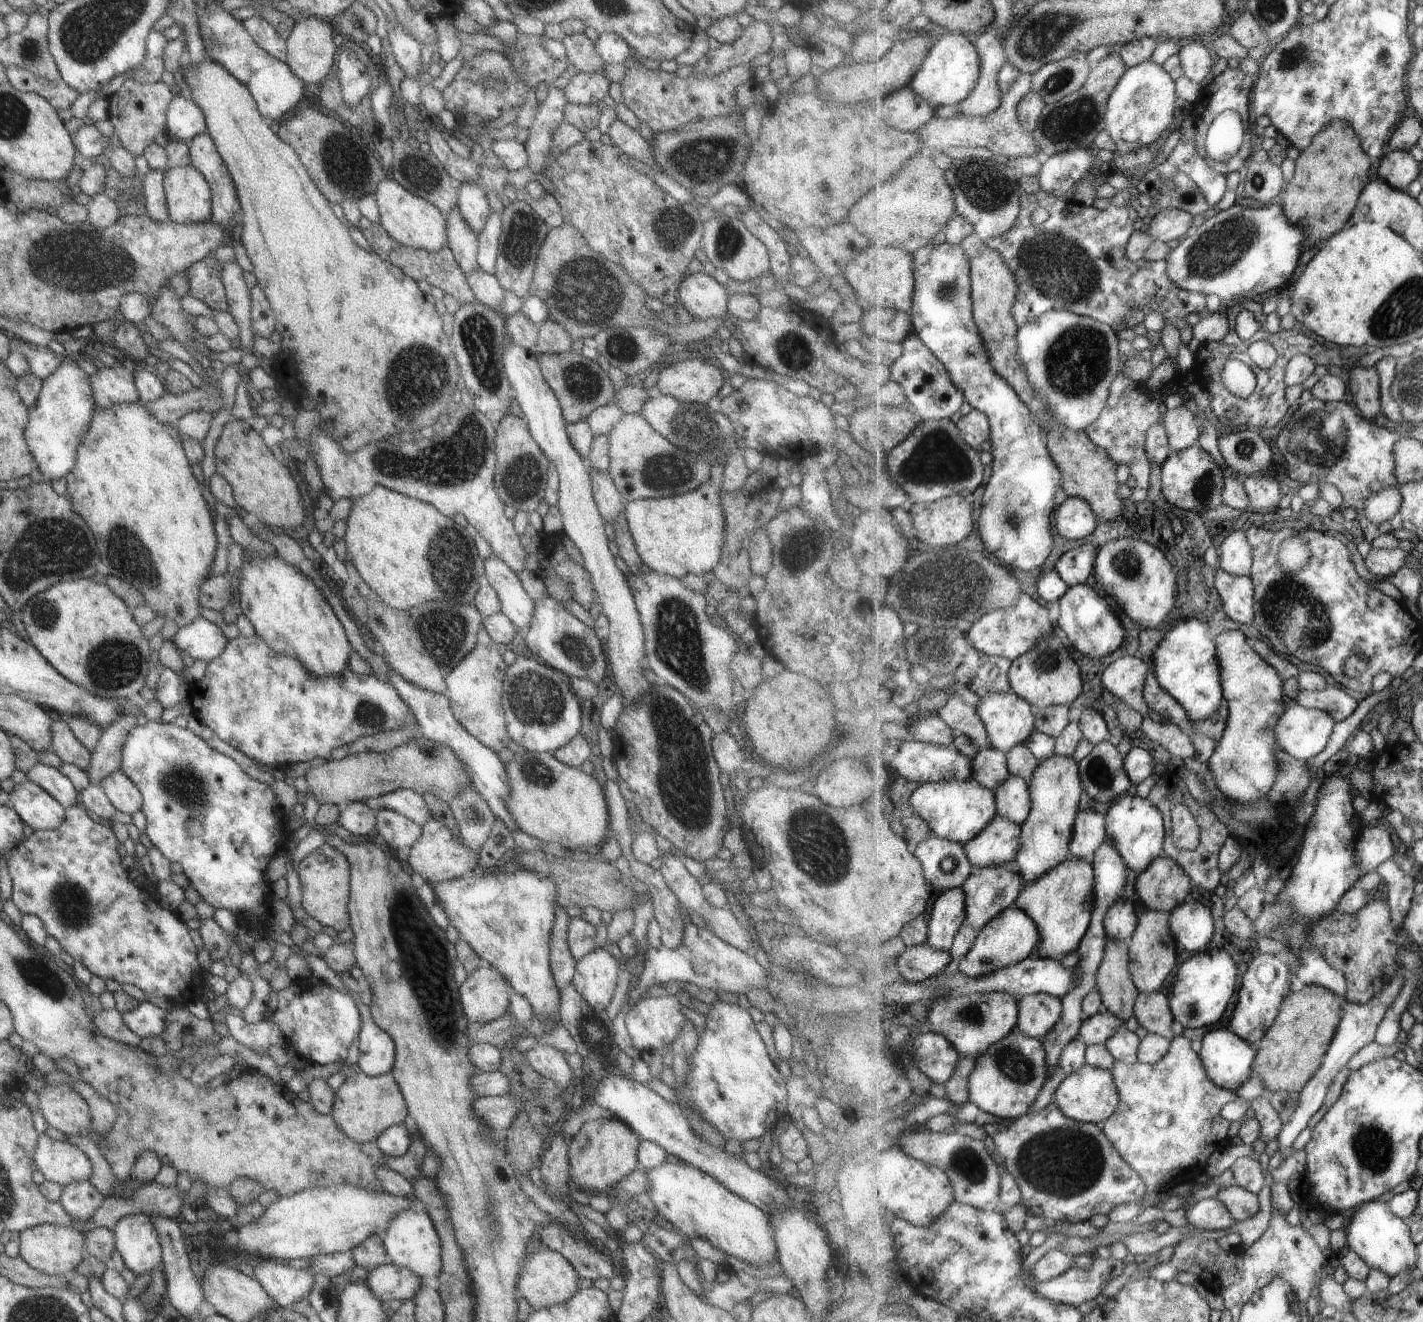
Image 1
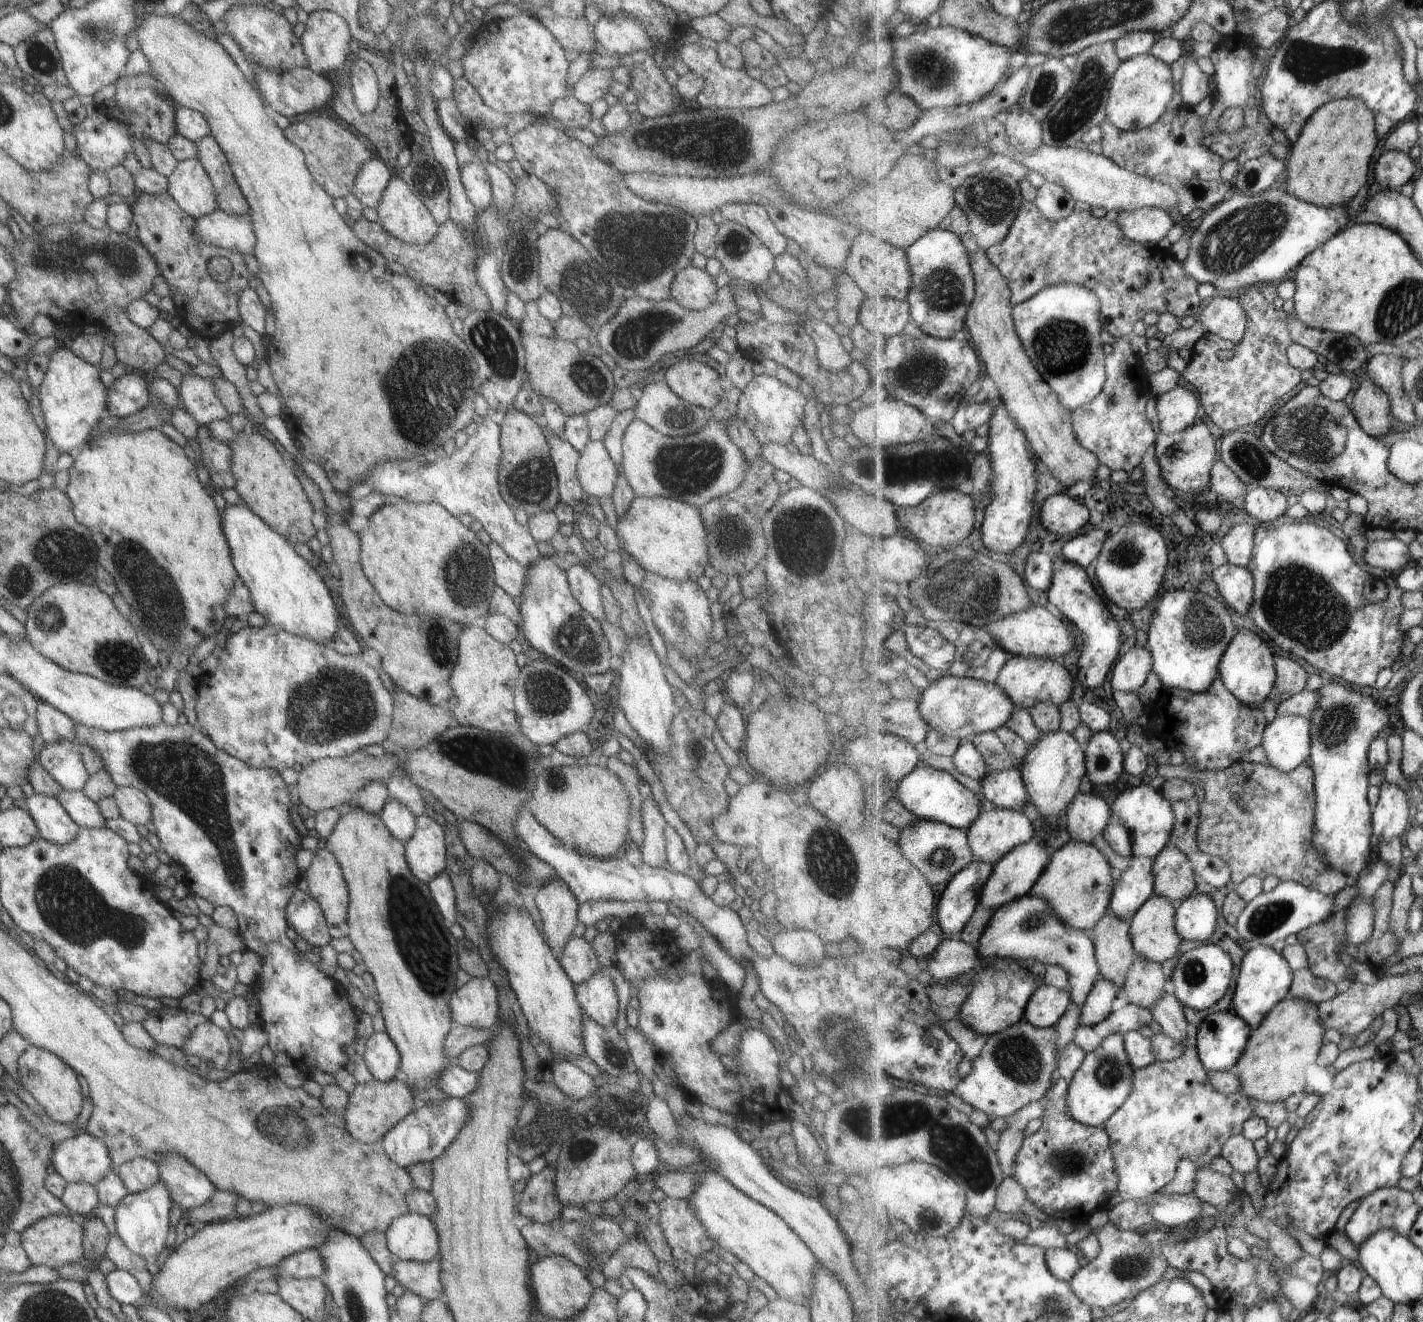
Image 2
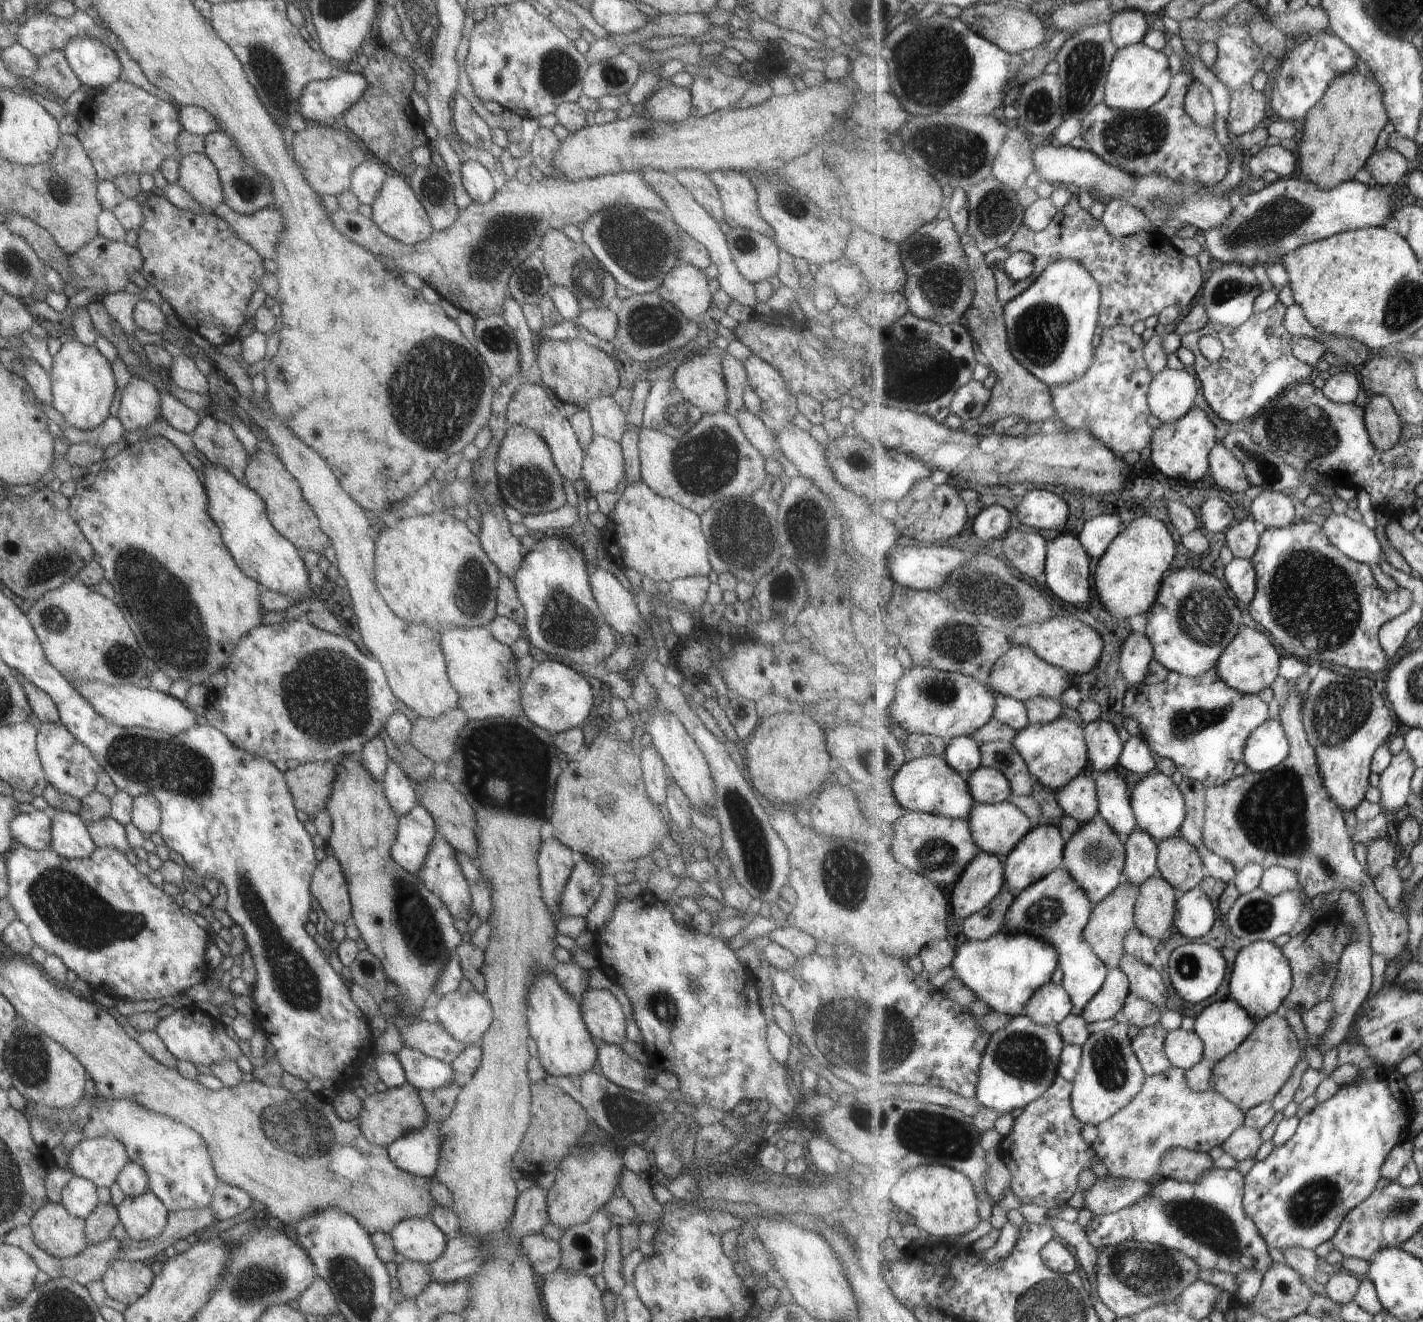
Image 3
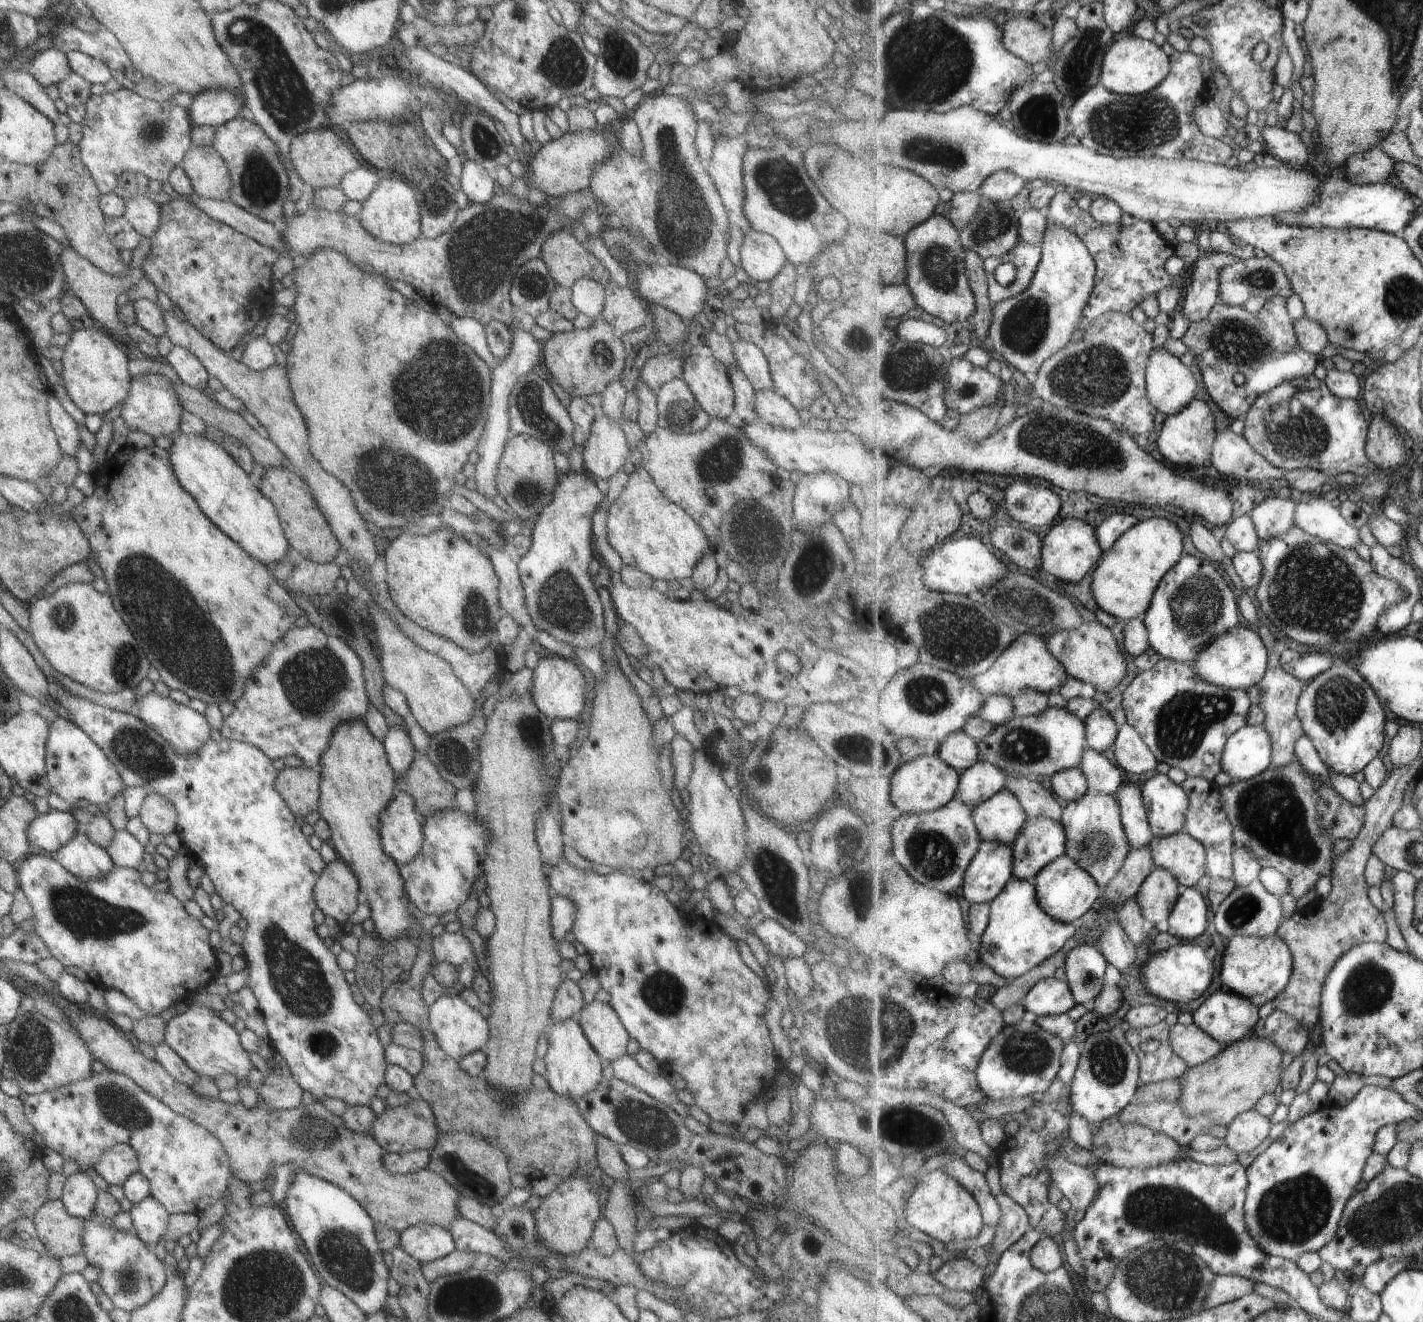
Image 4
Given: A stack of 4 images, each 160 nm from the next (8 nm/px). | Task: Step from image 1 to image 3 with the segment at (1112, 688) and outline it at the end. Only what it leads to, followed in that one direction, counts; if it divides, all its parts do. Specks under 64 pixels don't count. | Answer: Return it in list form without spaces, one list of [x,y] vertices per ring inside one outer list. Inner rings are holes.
[[[1131,632],[1123,642],[1119,670],[1127,687],[1146,680],[1149,665],[1154,659],[1154,646],[1145,633]]]

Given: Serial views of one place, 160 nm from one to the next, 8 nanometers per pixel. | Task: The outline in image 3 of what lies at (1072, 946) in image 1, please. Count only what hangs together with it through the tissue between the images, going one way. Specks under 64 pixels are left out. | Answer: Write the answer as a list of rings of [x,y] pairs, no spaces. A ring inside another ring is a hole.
[[[1101,814],[1079,823],[1072,836],[1067,837],[1064,866],[1077,882],[1090,894],[1094,904],[1110,897],[1122,883],[1126,865],[1126,848],[1120,832]]]

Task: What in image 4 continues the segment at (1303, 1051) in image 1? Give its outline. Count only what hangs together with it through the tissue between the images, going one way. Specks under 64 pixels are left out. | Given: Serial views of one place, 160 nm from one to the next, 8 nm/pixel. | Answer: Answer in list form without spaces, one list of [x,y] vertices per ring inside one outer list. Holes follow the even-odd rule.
[[[1252,1033],[1250,1036],[1243,1038],[1241,1041],[1225,1046],[1225,1050],[1212,1060],[1190,1068],[1190,1070],[1181,1078],[1183,1094],[1179,1098],[1179,1104],[1185,1108],[1189,1116],[1203,1116],[1209,1114],[1217,1124],[1221,1126],[1230,1126],[1235,1118],[1241,1114],[1255,1109],[1261,1098],[1269,1094],[1274,1094],[1277,1086],[1281,1085],[1284,1071],[1281,1072],[1281,1062],[1283,1062],[1282,1046],[1275,1046],[1269,1038],[1259,1038],[1257,1034]]]

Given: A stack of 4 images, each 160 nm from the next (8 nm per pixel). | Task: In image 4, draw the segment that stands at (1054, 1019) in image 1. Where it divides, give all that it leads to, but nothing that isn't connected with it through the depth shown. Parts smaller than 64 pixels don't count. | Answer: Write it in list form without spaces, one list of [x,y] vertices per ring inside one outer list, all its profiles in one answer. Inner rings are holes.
[[[1054,977],[1041,980],[1023,1002],[1032,1017],[1061,1015],[1069,1012],[1075,1004],[1076,998],[1068,982]]]

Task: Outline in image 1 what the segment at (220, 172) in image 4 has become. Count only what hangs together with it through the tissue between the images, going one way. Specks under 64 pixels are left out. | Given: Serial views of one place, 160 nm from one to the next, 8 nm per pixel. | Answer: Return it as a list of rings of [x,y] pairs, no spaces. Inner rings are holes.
[[[191,165],[171,167],[162,178],[168,220],[173,223],[207,221],[210,215],[210,188]]]

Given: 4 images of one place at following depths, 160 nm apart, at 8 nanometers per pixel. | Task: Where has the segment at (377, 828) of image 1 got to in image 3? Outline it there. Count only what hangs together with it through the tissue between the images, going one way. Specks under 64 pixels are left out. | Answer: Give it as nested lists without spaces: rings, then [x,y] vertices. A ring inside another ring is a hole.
[[[388,758],[380,783],[385,800],[396,817],[409,812],[409,809],[417,804],[416,794],[411,787],[412,781],[397,761]]]

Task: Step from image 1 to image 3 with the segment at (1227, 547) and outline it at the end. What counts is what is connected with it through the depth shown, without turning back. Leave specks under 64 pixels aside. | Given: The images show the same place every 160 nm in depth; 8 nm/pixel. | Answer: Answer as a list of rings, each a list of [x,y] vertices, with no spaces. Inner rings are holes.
[[[1253,518],[1234,523],[1225,532],[1225,544],[1231,548],[1235,557],[1252,559],[1260,548],[1262,527]]]

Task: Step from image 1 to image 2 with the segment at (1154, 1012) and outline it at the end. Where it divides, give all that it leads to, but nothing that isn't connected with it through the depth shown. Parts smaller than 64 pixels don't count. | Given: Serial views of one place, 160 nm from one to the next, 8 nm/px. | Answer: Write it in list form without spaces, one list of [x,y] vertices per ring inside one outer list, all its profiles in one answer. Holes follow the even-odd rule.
[[[1136,957],[1123,989],[1129,997],[1129,1002],[1144,1006],[1152,1012],[1153,1005],[1169,988],[1171,986],[1161,963],[1145,957]]]

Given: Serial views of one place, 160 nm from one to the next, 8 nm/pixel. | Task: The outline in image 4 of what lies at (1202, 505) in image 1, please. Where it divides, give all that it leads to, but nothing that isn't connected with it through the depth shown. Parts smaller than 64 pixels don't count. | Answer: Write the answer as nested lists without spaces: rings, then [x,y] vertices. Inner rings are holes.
[[[1193,400],[1187,408],[1179,414],[1168,416],[1160,430],[1160,436],[1156,440],[1157,448],[1168,462],[1179,468],[1201,468],[1212,460],[1212,448],[1217,437],[1215,428],[1215,416],[1209,404],[1203,400]]]

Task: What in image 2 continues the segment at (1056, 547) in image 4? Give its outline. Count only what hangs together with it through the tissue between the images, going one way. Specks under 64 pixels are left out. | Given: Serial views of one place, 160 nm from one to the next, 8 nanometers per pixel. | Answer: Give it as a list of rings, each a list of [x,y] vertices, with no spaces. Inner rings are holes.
[[[1061,554],[1054,561],[1053,580],[1048,592],[1047,598],[1050,606],[1058,614],[1065,616],[1069,622],[1075,624],[1082,635],[1082,651],[1075,678],[1089,690],[1101,688],[1105,681],[1109,681],[1111,678],[1114,664],[1122,653],[1121,628],[1117,626],[1117,620],[1105,606],[1103,598],[1095,592],[1085,567],[1069,562],[1061,557]]]

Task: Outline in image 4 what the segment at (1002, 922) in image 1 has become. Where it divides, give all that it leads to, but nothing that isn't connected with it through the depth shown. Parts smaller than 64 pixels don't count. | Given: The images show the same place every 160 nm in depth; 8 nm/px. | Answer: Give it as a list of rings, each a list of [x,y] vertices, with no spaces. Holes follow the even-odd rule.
[[[1067,854],[1045,866],[1034,878],[1033,884],[1037,892],[1037,901],[1044,912],[1057,921],[1067,923],[1081,920],[1089,910],[1093,910],[1097,902],[1100,902],[1103,894],[1103,889],[1097,884],[1096,879]],[[1087,944],[1087,950],[1073,950],[1067,954],[1066,977],[1072,994],[1076,998],[1076,1003],[1088,1007],[1103,991],[1105,986],[1105,970],[1109,968],[1109,962],[1101,954],[1098,944],[1091,950],[1091,944]]]

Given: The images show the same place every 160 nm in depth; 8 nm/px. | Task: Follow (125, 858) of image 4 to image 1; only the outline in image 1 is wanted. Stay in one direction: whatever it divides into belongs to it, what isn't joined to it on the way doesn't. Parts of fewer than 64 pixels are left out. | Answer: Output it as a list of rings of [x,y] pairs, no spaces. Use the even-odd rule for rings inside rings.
[[[37,762],[25,774],[27,780],[45,790],[64,809],[79,805],[79,791],[56,768]]]

